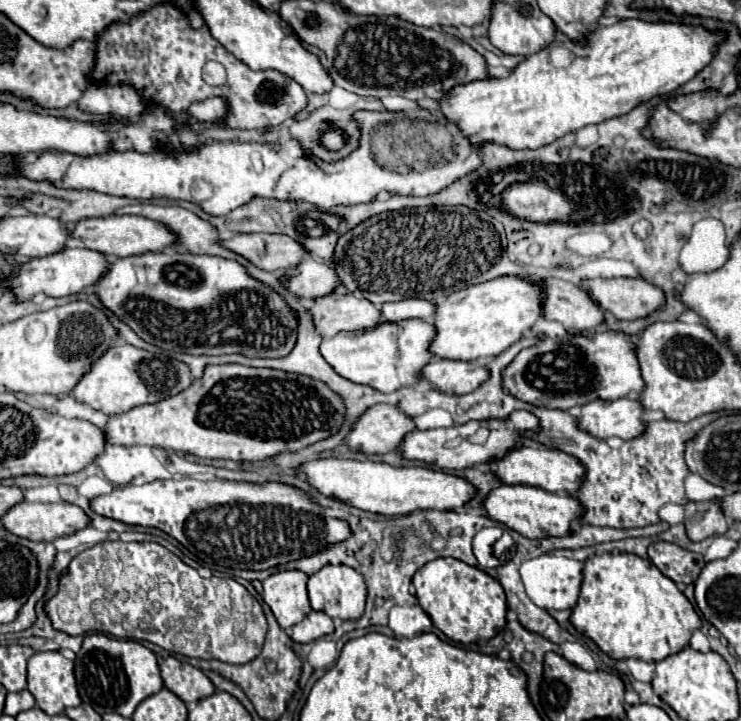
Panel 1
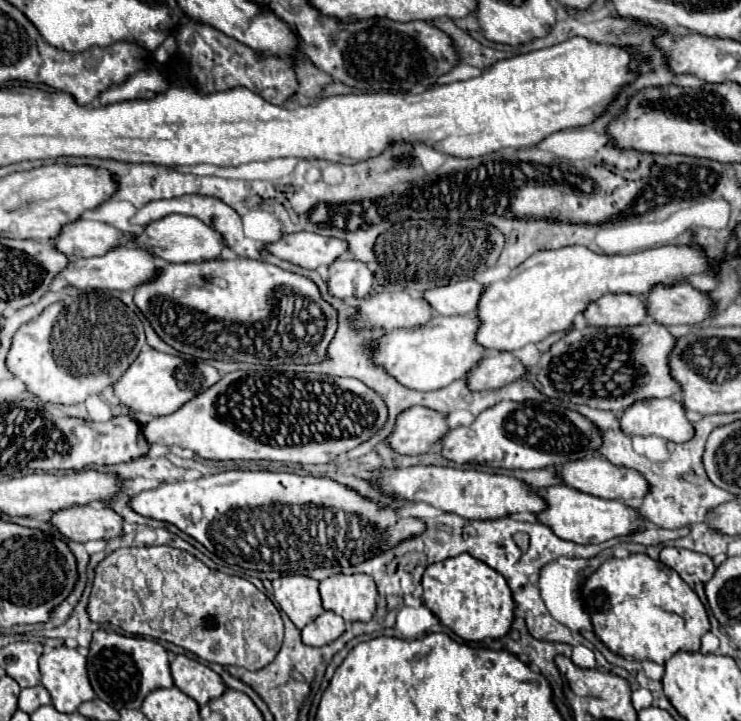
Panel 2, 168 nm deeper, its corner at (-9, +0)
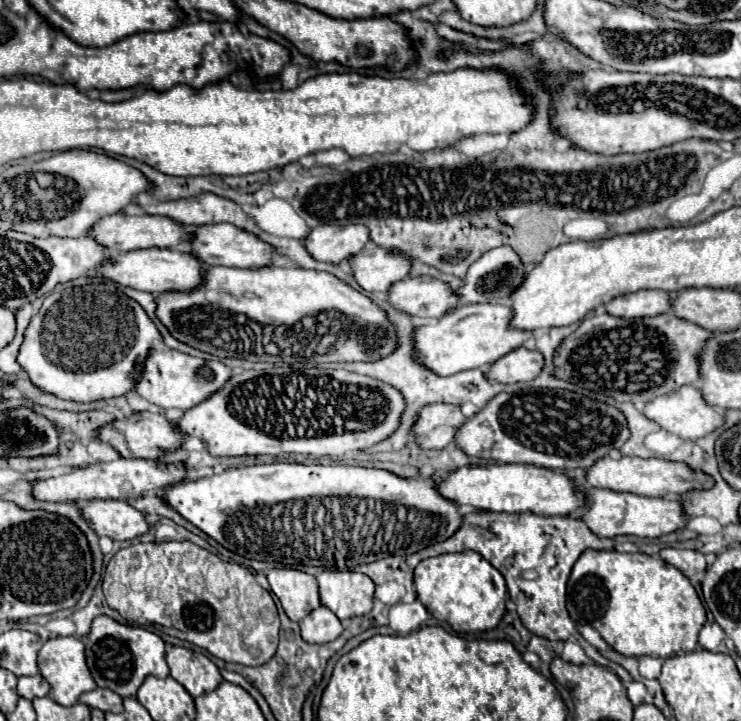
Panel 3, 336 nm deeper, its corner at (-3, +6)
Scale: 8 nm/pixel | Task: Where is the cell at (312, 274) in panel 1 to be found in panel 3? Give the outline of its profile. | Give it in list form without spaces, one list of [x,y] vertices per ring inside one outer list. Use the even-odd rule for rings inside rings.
[[[368,243],[364,251],[350,259],[350,265],[354,269],[356,281],[364,291],[388,291],[392,283],[408,277],[412,257]]]

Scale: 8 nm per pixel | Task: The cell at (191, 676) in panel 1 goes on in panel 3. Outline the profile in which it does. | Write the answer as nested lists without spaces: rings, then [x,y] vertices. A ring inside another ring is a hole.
[[[168,645],[166,662],[170,675],[184,685],[192,697],[214,691],[222,683],[218,667],[200,651],[192,651],[183,646]]]

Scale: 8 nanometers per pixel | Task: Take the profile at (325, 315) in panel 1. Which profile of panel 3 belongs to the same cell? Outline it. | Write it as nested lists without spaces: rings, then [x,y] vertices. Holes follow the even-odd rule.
[[[408,277],[390,287],[390,303],[418,319],[440,319],[458,307],[456,291],[434,277]]]

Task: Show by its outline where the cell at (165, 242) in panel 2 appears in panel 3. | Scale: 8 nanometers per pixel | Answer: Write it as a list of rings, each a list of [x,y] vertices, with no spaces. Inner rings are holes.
[[[230,223],[196,227],[194,239],[192,239],[192,249],[194,249],[196,257],[206,265],[226,265],[226,267],[242,267],[242,269],[268,267],[268,265],[272,265],[272,257],[276,255],[276,249],[270,243],[266,243],[260,237],[256,237],[254,233],[238,229]]]

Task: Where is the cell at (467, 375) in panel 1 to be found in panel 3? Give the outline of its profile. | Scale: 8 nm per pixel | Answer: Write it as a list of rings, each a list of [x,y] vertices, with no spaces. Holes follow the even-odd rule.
[[[518,347],[516,351],[504,355],[496,363],[492,363],[488,379],[498,383],[518,383],[532,381],[544,369],[544,355],[540,351],[530,351],[526,347]]]

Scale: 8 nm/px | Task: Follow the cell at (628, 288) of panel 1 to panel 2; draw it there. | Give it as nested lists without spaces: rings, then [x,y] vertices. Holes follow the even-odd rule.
[[[688,283],[654,285],[644,305],[648,317],[662,325],[698,325],[712,313],[712,301]]]

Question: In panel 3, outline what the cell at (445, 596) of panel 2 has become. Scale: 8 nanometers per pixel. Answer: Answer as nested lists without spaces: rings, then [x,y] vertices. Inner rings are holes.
[[[476,551],[444,553],[424,559],[414,569],[414,587],[418,599],[438,619],[446,621],[456,633],[474,633],[494,629],[506,611],[506,581]]]

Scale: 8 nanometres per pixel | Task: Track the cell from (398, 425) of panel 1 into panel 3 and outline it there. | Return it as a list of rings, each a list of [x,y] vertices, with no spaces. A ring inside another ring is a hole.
[[[432,403],[432,405],[422,407],[420,421],[414,425],[412,433],[414,433],[414,439],[416,439],[416,443],[420,447],[424,447],[424,449],[444,449],[448,443],[454,443],[456,431],[464,425],[464,421],[466,421],[466,417],[462,415],[462,411],[460,411],[458,405]]]

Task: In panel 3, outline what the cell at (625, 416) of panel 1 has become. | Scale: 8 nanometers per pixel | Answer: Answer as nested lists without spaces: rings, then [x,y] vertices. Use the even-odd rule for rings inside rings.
[[[684,385],[678,391],[672,391],[668,395],[660,395],[654,401],[650,401],[644,407],[644,415],[652,421],[656,421],[664,431],[680,437],[680,439],[700,439],[708,433],[712,433],[714,429],[724,425],[724,415],[722,411],[714,409],[710,403],[704,401],[702,391],[696,385]]]

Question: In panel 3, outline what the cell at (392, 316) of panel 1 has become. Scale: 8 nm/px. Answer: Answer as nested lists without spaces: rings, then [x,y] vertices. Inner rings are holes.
[[[496,247],[486,251],[478,261],[474,261],[466,273],[464,285],[458,289],[460,301],[470,301],[470,303],[500,303],[508,305],[508,299],[512,297],[512,291],[524,283],[526,267],[520,261],[520,257],[512,251],[512,247]]]

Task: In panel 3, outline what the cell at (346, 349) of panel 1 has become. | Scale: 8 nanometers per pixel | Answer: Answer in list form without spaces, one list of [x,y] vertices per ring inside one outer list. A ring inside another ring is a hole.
[[[459,301],[456,311],[416,329],[418,357],[426,367],[442,377],[494,363],[532,337],[532,331],[512,331],[512,327],[508,327],[510,321],[512,309],[508,305]]]

